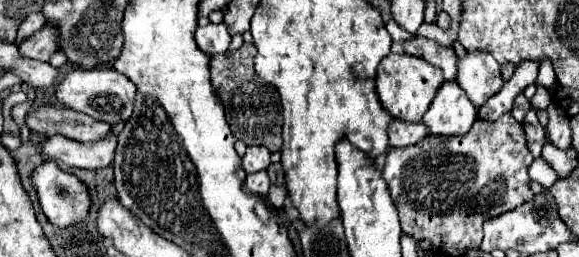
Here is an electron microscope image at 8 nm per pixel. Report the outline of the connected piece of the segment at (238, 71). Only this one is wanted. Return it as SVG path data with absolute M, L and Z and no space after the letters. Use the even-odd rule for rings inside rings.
M243 44L231 58L225 54L217 54L211 60L211 82L215 92L221 98L221 104L225 108L227 122L231 126L231 132L237 140L243 140L247 146L265 146L271 152L281 152L281 98L279 92L271 88L271 84L263 82L255 68L253 68L253 56L255 48L253 44ZM237 94L237 98L235 98Z

